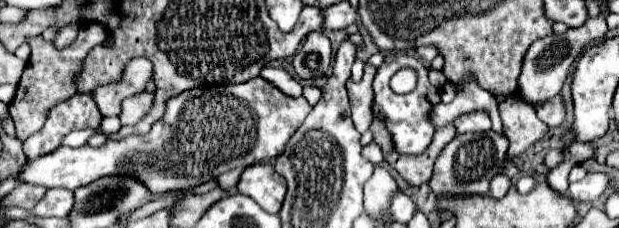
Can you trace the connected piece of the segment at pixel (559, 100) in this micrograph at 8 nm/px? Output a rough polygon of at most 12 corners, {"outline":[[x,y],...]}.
{"outline":[[555,95],[537,107],[541,121],[561,125],[565,119],[563,97]]}

